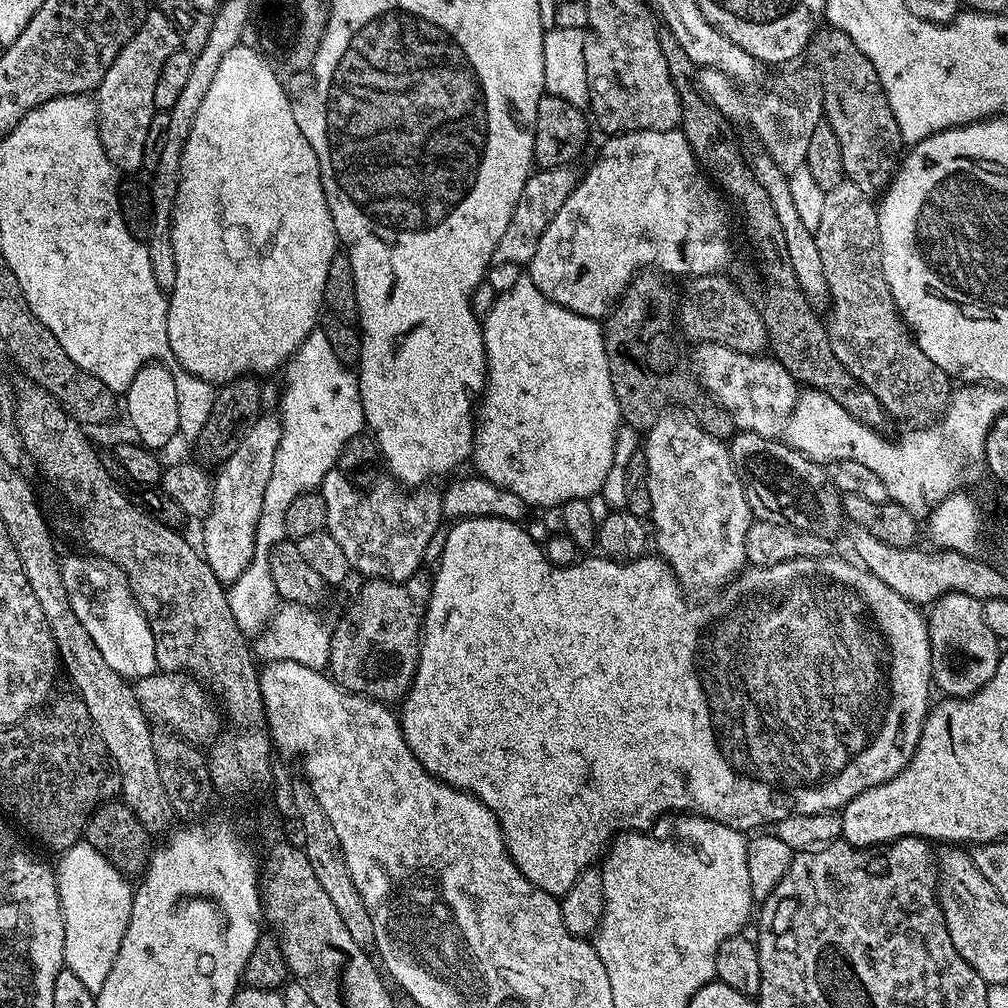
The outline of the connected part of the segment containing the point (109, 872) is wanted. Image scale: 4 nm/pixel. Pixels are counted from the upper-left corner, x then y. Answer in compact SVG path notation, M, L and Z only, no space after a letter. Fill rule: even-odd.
M86 842L73 845L59 858L60 865L55 865L54 871L60 895L60 909L64 915L64 967L86 985L86 990L95 994L102 990L106 974L110 974L114 958L118 958L118 946L122 946L122 934L126 934L126 926L130 922L134 888L124 873L119 872L101 852L94 850L94 846Z

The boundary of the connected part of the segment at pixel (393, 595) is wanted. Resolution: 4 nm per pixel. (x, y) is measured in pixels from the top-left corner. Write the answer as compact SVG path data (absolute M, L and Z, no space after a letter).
M417 574L407 582L398 580L381 580L368 578L356 592L356 601L344 612L344 617L331 629L330 654L327 671L333 680L348 692L358 692L362 696L370 696L389 706L403 701L407 696L412 680L416 676L416 667L420 661L420 642L422 625L426 620L429 577Z

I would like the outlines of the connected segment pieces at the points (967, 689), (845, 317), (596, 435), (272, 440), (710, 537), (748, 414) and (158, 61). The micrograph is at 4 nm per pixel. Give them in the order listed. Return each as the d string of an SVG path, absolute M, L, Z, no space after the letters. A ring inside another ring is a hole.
M958 592L943 594L928 614L928 641L931 646L931 679L950 698L972 696L994 676L1002 655L998 636L986 624L983 601Z
M847 182L837 188L827 189L822 222L814 229L818 255L822 258L822 270L826 270L832 321L827 321L828 341L842 366L862 382L878 398L878 402L889 414L896 416L924 416L927 412L947 409L948 400L952 397L953 381L926 354L922 354L922 346L918 346L912 329L904 323L900 312L896 309L894 298L890 294L890 286L886 282L886 274L882 274L882 254L880 253L880 231L878 218L880 213L873 197L862 194L858 186Z
M521 274L493 302L488 317L483 317L482 327L488 374L474 416L470 457L481 477L456 480L448 489L443 489L442 504L447 515L449 512L452 518L493 516L520 522L528 512L528 504L555 509L571 500L592 498L603 484L608 508L623 509L626 462L630 462L630 454L638 450L638 433L634 428L622 426L618 398L614 398L614 386L610 382L601 321L591 316L579 316L556 304L538 290L531 276Z
M261 414L246 430L238 450L230 454L223 464L219 465L212 485L212 505L210 514L203 520L204 560L214 570L220 583L230 586L254 562L256 551L256 527L262 514L262 498L266 486L270 483L270 473L274 471L274 454L278 454L278 442L281 438L279 415Z
M683 410L662 413L656 425L648 429L646 439L648 445L643 445L642 450L650 466L650 524L652 528L656 527L655 551L667 562L681 585L723 589L745 571L748 558L746 534L754 519L752 507L748 505L748 495L744 492L744 483L736 473L732 455L728 453L728 444L706 434L692 413Z
M697 343L694 372L708 395L713 396L734 418L741 432L779 437L798 395L798 382L771 355L730 350L721 344Z
M148 10L141 28L114 58L94 92L100 141L106 150L106 158L110 158L112 165L121 173L136 174L144 168L146 134L150 134L150 122L158 111L154 106L154 85L166 58L179 48L180 39L170 18L161 12Z

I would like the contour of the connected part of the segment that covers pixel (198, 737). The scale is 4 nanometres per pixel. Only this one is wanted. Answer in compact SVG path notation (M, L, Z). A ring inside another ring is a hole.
M157 671L151 676L139 677L135 681L134 691L149 725L157 729L160 727L165 733L204 746L221 731L222 725L215 710L208 705L209 697L205 689L191 675Z

